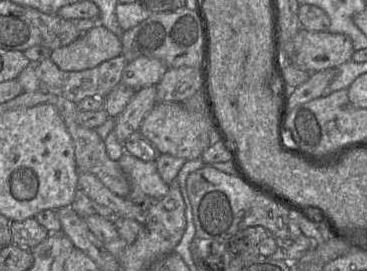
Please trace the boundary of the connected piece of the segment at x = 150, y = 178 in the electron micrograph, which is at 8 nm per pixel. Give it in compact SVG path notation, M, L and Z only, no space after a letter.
M124 152L118 162L129 179L131 191L140 191L156 200L168 193L170 185L161 178L155 161L143 161Z

